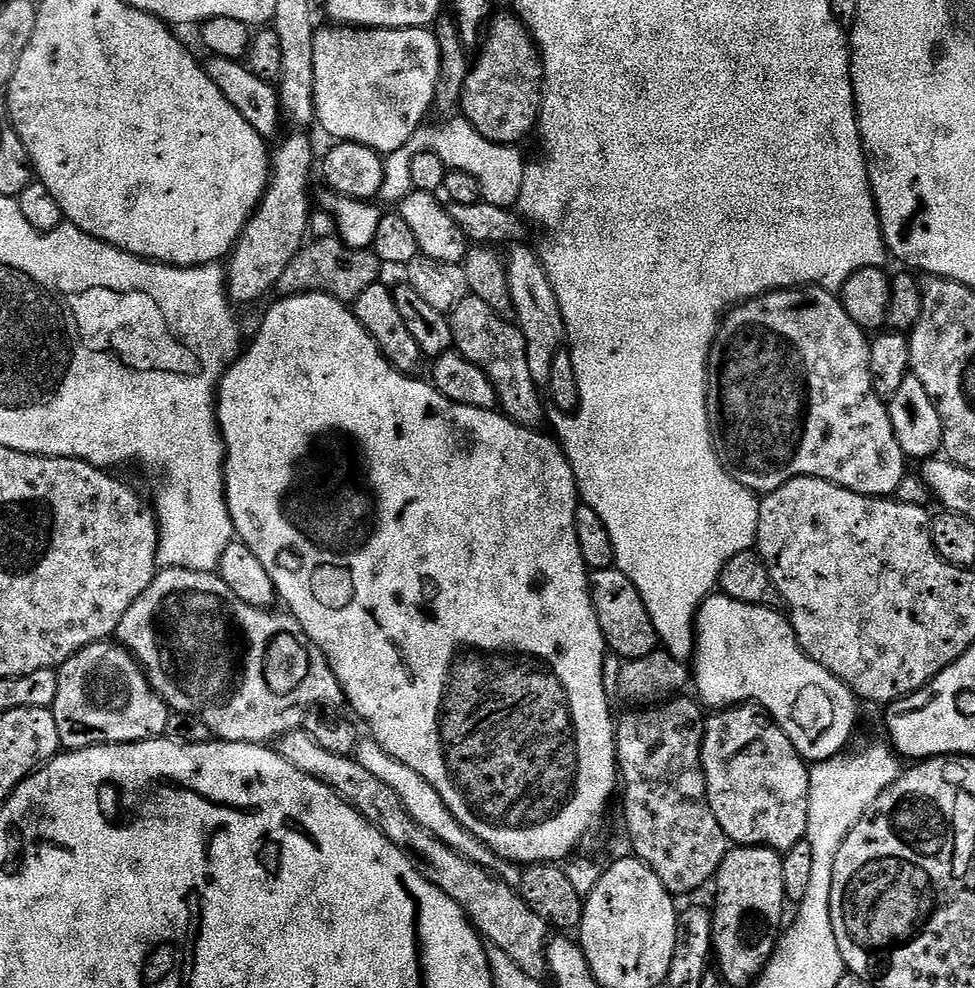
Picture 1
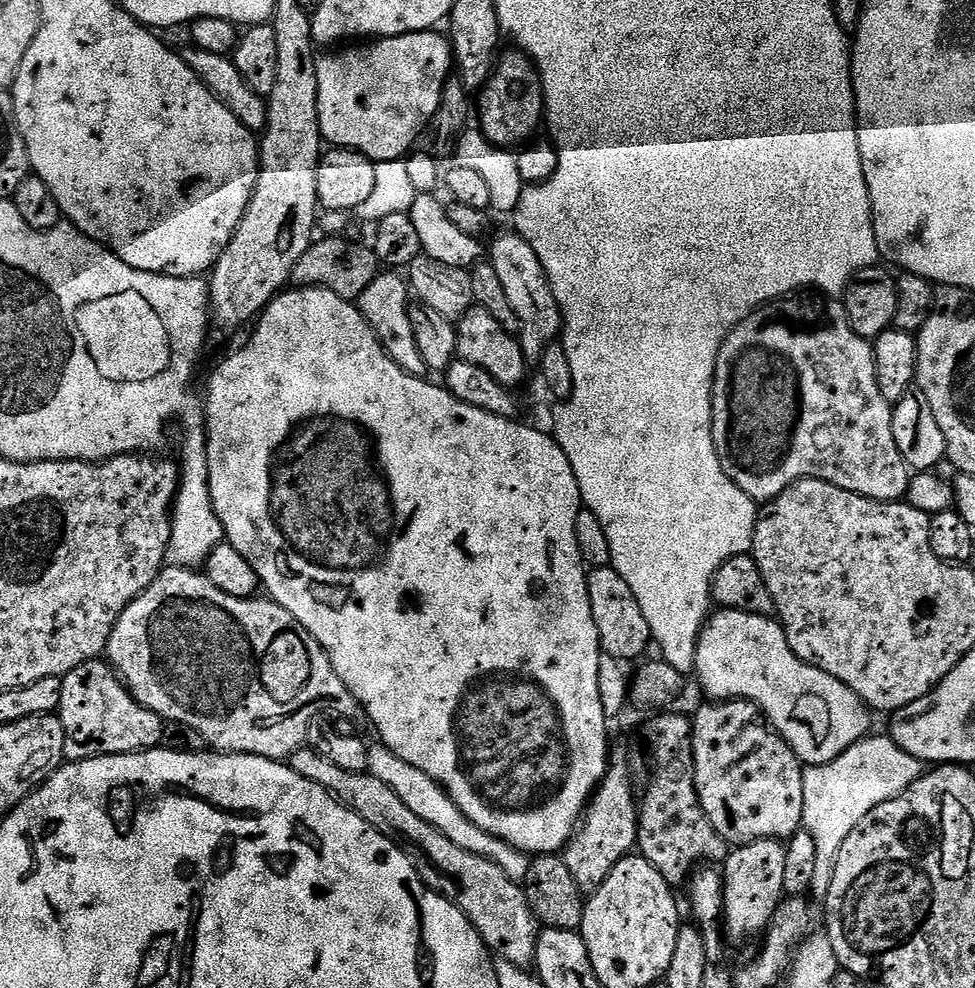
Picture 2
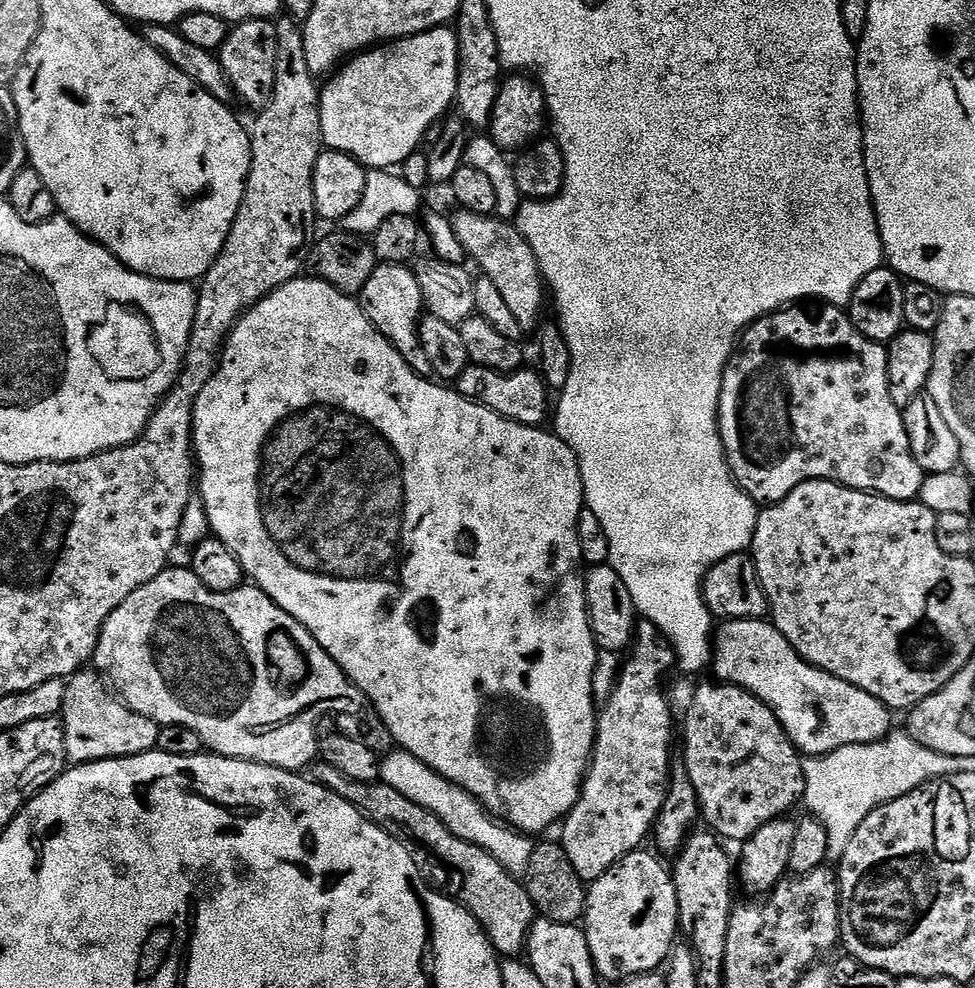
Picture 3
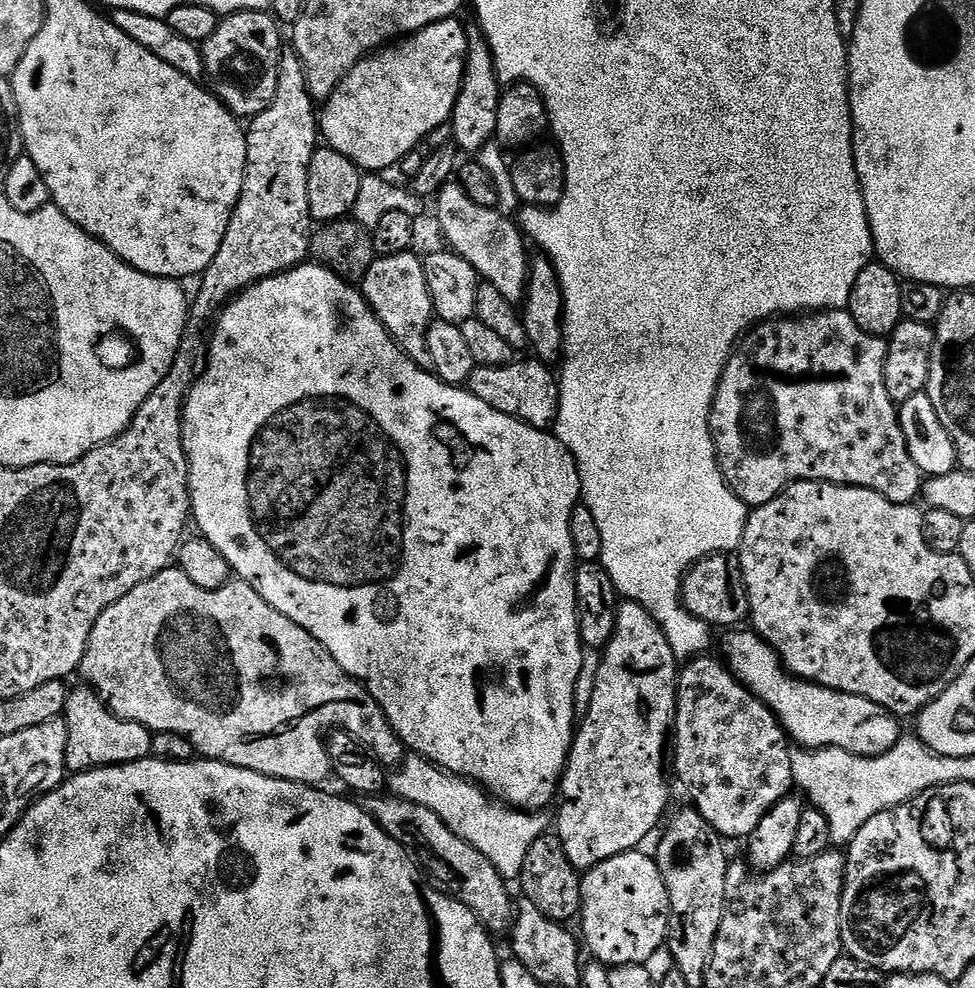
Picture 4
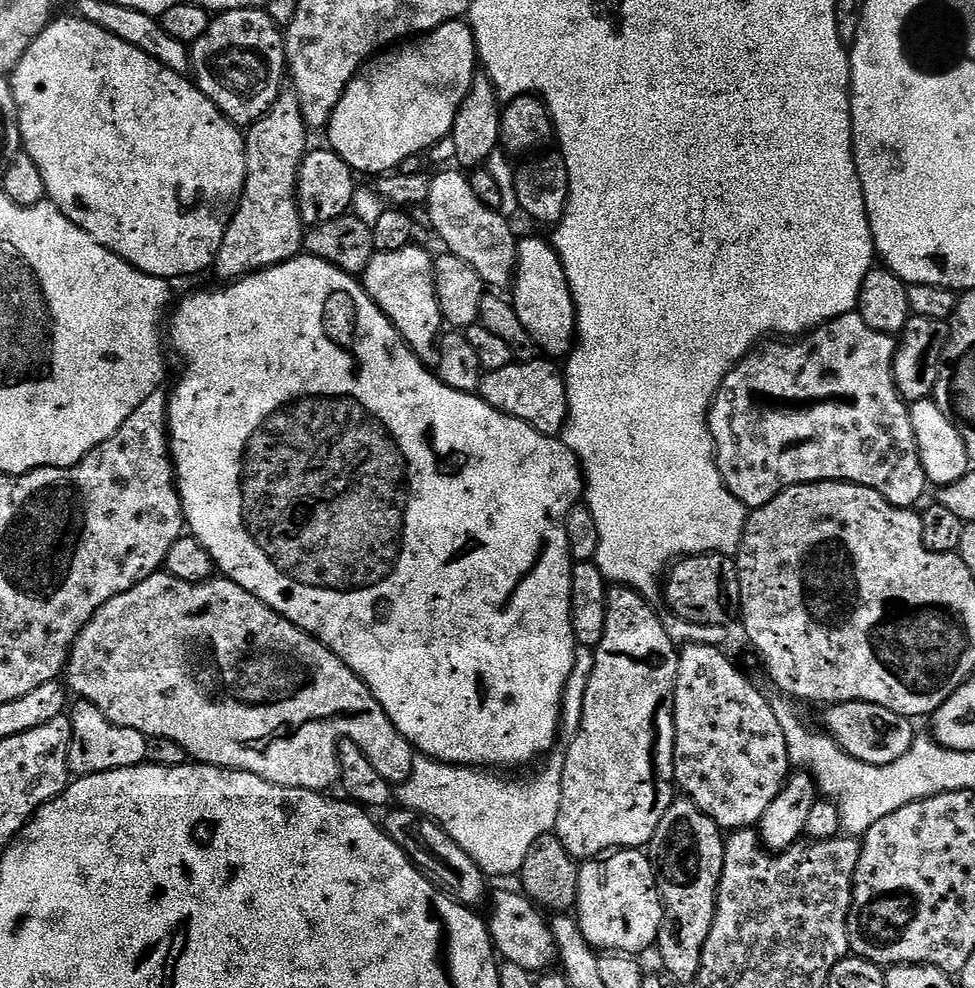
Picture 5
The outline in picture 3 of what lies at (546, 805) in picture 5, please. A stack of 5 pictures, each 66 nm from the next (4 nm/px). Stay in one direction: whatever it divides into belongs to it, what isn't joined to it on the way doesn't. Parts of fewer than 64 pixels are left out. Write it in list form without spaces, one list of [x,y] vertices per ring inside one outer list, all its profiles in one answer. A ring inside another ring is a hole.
[[[403,750],[389,751],[380,761],[380,780],[394,786],[394,790],[410,798],[410,802],[426,806],[426,810],[434,813],[446,826],[446,830],[450,830],[450,834],[489,852],[510,875],[523,877],[526,866],[530,866],[530,854],[534,844],[533,841],[528,841],[531,839],[525,833],[518,832],[515,828],[493,818],[475,796],[462,790],[462,786],[442,778],[442,774],[430,770],[430,766],[414,758],[414,754]]]

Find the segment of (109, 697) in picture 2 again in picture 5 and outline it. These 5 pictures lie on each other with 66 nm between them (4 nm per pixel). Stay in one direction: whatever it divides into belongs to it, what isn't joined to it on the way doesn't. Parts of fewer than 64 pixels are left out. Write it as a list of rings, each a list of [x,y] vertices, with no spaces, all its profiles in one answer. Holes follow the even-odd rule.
[[[77,703],[77,708],[73,707],[70,712],[72,722],[72,741],[68,751],[68,770],[73,777],[93,776],[102,774],[110,770],[122,770],[123,768],[133,768],[139,764],[145,763],[148,758],[148,741],[149,737],[138,730],[123,728],[117,724],[112,724],[93,704]]]

